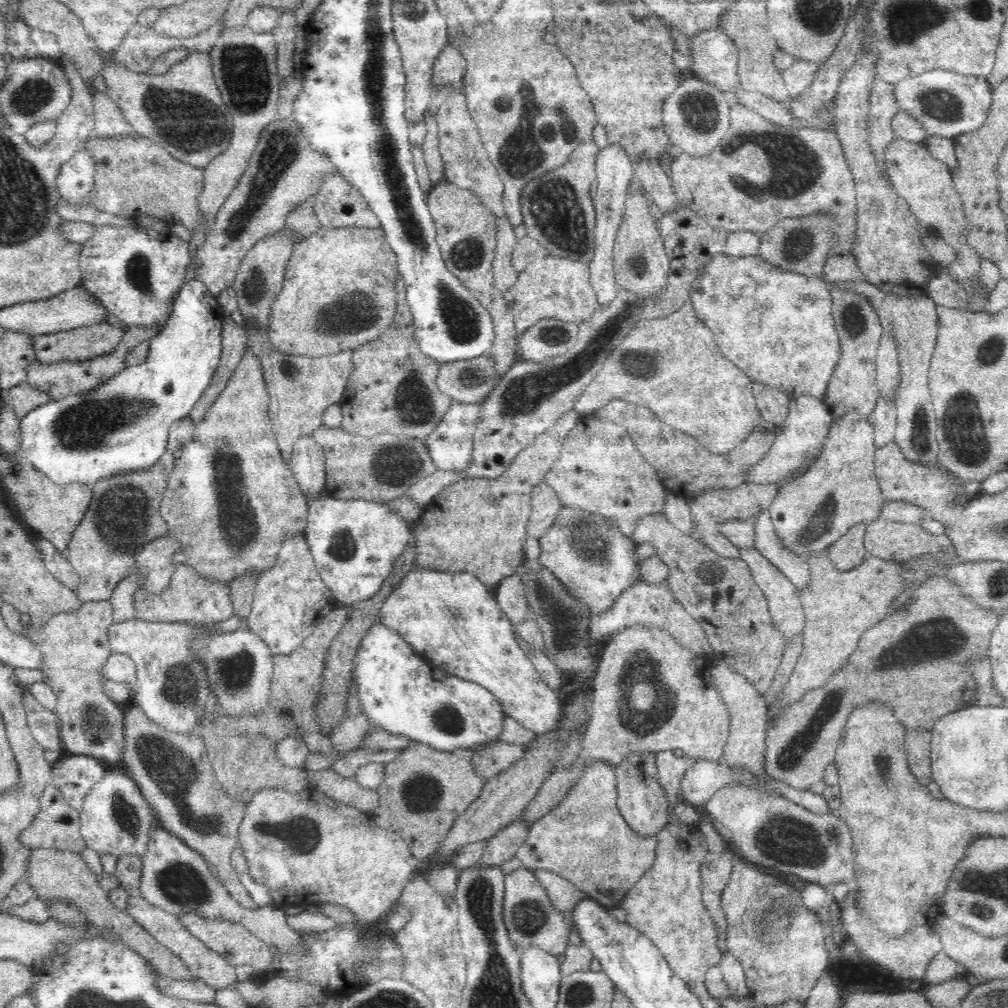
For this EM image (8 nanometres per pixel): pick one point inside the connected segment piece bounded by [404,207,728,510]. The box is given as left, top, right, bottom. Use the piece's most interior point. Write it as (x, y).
(527, 401)

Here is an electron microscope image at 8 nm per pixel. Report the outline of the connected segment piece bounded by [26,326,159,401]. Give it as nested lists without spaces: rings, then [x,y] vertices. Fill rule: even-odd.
[[[146,326],[128,327],[123,340],[112,354],[97,356],[96,359],[84,363],[60,362],[54,365],[44,365],[35,361],[27,369],[26,380],[38,390],[48,393],[52,401],[57,401],[73,394],[83,394],[83,392],[88,392],[94,387],[104,384],[107,380],[110,380],[110,377],[114,377],[118,372],[125,370],[127,368],[125,363],[127,352],[130,352],[130,349],[133,349],[137,344],[153,339],[157,331],[159,330],[147,328]]]

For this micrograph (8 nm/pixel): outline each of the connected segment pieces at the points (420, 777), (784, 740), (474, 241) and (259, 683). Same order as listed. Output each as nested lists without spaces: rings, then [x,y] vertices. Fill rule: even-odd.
[[[417,743],[416,746],[412,746],[412,748],[402,749],[400,756],[398,756],[396,760],[392,760],[392,762],[385,765],[384,776],[385,780],[380,783],[380,787],[377,789],[380,805],[373,813],[371,813],[371,815],[375,818],[375,822],[378,826],[399,833],[399,835],[402,836],[404,841],[408,844],[414,859],[418,860],[420,863],[426,860],[426,858],[430,858],[430,856],[434,855],[441,848],[441,843],[444,843],[448,830],[455,825],[456,820],[464,814],[466,810],[468,810],[474,801],[480,797],[486,782],[485,779],[481,778],[474,770],[470,749],[456,749],[455,751],[452,750],[450,752],[440,752],[439,750],[434,750],[430,745],[424,743]]]
[[[946,570],[922,582],[915,590],[912,602],[870,628],[850,656],[850,662],[832,676],[828,684],[804,694],[804,698],[768,732],[764,754],[768,776],[796,790],[806,791],[823,780],[825,770],[835,762],[846,718],[850,710],[862,702],[878,700],[890,705],[896,719],[909,730],[932,730],[938,718],[958,708],[968,708],[960,704],[974,702],[976,684],[960,664],[988,650],[990,634],[998,624],[998,614],[976,606],[954,581],[947,578]]]
[[[445,178],[427,192],[427,205],[433,216],[439,247],[448,270],[458,276],[464,286],[475,294],[479,302],[487,304],[496,291],[493,287],[492,262],[496,252],[496,215],[484,206],[470,189],[463,189]]]
[[[240,628],[232,632],[196,637],[191,640],[191,652],[203,662],[208,686],[218,698],[222,708],[230,715],[240,718],[244,714],[264,712],[270,704],[270,684],[272,684],[272,652],[260,636],[252,634],[249,628]]]

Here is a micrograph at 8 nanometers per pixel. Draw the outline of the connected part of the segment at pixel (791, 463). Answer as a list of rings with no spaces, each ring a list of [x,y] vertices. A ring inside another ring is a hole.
[[[802,395],[791,402],[790,412],[788,412],[782,432],[776,436],[776,441],[772,444],[770,452],[747,472],[746,484],[788,483],[790,482],[790,474],[794,474],[794,470],[800,468],[806,462],[806,458],[812,458],[812,456],[814,456],[814,460],[818,458],[816,454],[820,454],[822,444],[828,436],[832,416],[819,398]]]

